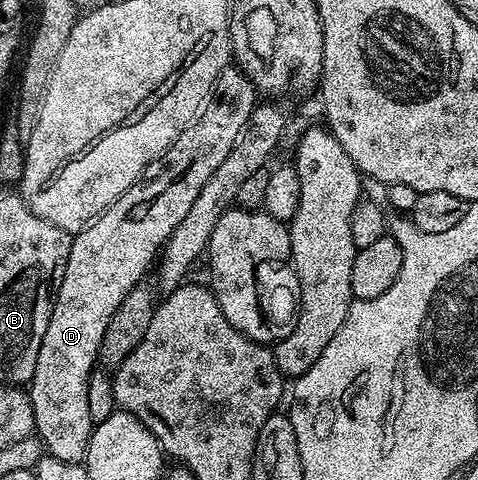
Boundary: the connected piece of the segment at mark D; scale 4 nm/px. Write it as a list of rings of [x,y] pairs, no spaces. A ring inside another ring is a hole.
[[[238,67],[223,69],[221,75],[217,75],[211,93],[190,127],[181,131],[177,140],[156,161],[145,167],[137,183],[133,183],[133,187],[129,187],[125,195],[116,199],[90,225],[74,234],[69,259],[65,263],[61,283],[55,291],[55,299],[51,303],[49,327],[45,327],[45,339],[41,339],[41,351],[37,351],[37,363],[29,382],[35,433],[50,456],[62,461],[77,462],[86,458],[93,428],[89,415],[89,375],[99,361],[99,348],[105,335],[105,327],[109,325],[113,311],[121,305],[125,295],[129,295],[129,291],[140,284],[150,261],[152,260],[152,264],[156,260],[167,237],[173,235],[177,223],[185,219],[193,199],[197,199],[209,175],[213,175],[213,171],[221,167],[225,155],[229,155],[233,142],[237,140],[237,135],[241,135],[241,127],[245,127],[256,104],[257,94],[249,78]]]

